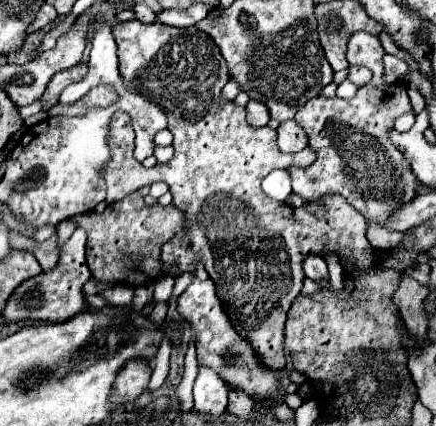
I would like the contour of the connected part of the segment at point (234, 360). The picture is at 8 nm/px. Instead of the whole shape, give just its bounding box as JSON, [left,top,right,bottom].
[177,265,277,395]

